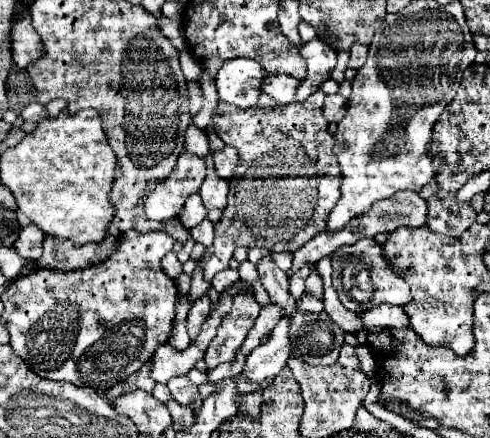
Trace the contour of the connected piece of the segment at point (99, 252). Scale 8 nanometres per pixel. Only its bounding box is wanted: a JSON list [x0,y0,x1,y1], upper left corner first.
[38,235,118,271]

